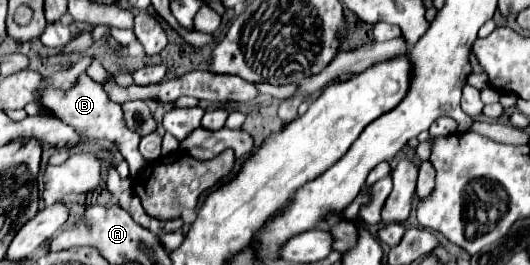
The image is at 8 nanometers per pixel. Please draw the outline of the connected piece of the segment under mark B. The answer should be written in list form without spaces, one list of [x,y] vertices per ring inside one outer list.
[[[85,72],[77,78],[77,82],[69,88],[69,90],[63,90],[63,88],[55,88],[55,86],[49,86],[45,92],[43,92],[43,100],[41,100],[45,106],[53,108],[63,120],[65,124],[71,124],[75,126],[77,130],[83,130],[87,134],[87,138],[91,140],[109,140],[109,142],[115,142],[117,150],[125,156],[125,160],[129,162],[129,170],[131,170],[131,176],[135,178],[145,166],[147,166],[147,160],[141,156],[141,152],[137,150],[139,146],[139,140],[141,136],[127,128],[125,124],[125,118],[123,118],[123,110],[119,104],[107,100],[107,94],[103,90],[103,86],[99,82],[95,82],[93,78],[89,78]]]

